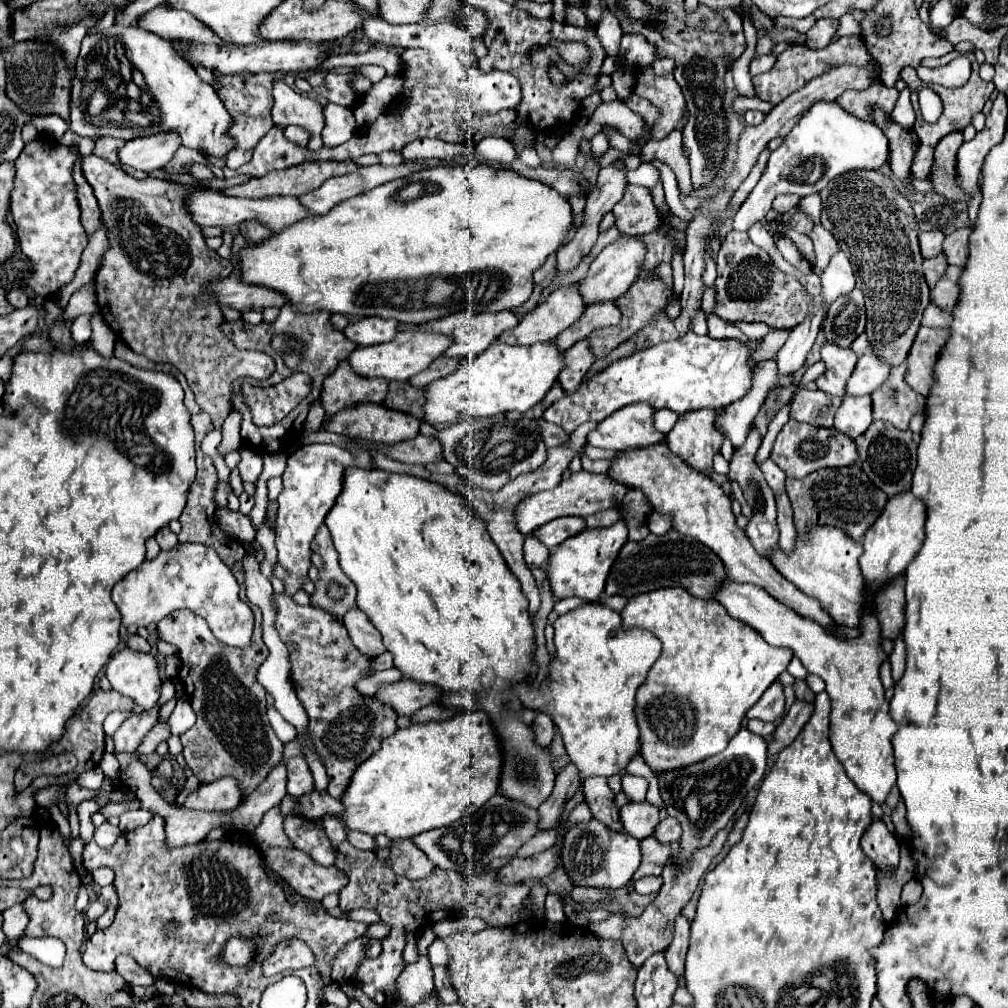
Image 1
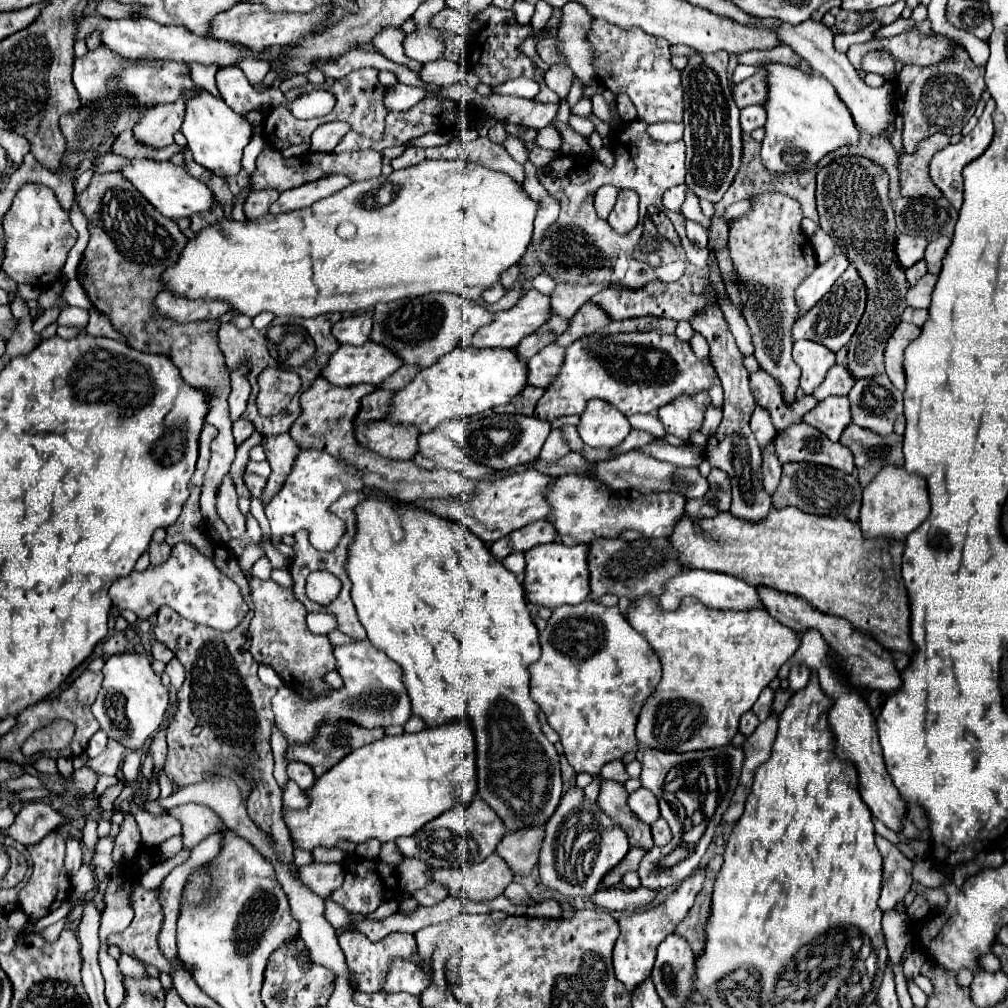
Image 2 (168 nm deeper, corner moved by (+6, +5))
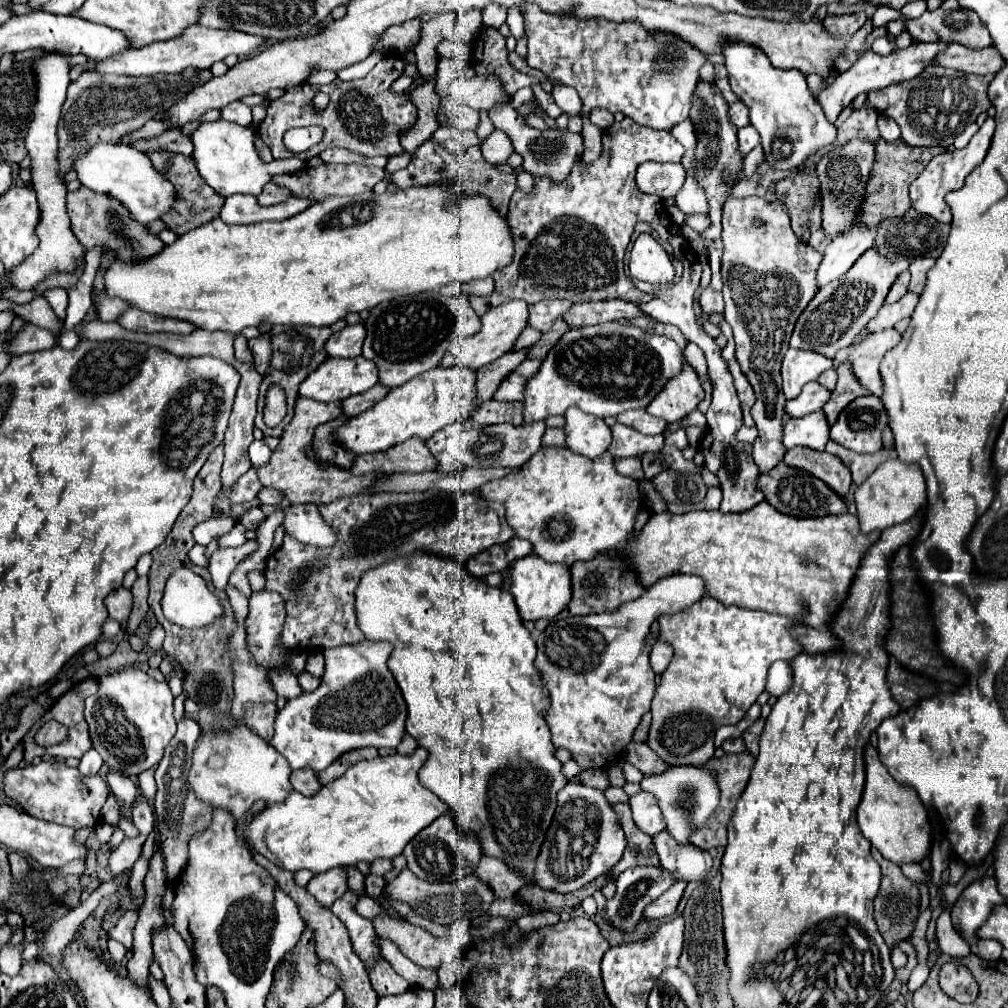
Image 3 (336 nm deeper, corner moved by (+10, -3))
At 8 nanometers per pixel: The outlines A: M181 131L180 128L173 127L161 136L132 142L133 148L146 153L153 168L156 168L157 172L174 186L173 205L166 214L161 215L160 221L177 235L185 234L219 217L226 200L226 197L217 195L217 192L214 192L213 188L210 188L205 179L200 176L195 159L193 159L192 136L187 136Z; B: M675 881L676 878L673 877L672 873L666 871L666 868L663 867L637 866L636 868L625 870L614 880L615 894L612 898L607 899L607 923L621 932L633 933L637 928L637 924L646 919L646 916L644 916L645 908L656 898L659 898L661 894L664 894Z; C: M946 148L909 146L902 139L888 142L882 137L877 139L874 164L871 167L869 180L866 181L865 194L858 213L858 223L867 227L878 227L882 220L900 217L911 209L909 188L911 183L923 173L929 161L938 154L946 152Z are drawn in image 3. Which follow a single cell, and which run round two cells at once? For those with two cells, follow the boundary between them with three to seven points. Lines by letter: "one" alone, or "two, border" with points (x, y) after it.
A: two, border (145, 152), (151, 149), (164, 149), (192, 155)
B: one
C: one

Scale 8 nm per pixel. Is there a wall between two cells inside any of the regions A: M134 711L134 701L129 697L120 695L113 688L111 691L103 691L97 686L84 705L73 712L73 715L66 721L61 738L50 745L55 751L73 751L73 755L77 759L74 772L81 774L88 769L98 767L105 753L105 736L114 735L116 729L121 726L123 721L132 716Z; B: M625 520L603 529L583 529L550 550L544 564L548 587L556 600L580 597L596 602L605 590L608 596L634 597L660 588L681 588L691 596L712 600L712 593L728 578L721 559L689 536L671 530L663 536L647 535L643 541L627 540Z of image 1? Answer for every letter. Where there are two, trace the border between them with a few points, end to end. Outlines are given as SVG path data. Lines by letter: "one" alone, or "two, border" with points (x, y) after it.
A: two, border (133, 711), (131, 709), (112, 711), (103, 721), (104, 736)
B: two, border (628, 541), (620, 548), (614, 558), (605, 579), (604, 589)

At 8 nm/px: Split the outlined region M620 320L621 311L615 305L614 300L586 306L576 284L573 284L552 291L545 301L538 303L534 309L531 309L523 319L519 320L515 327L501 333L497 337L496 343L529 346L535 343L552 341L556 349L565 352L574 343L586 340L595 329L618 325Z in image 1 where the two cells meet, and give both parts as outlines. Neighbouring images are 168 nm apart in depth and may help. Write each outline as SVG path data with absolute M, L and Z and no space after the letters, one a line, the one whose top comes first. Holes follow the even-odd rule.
M576 284L555 289L545 301L538 303L534 309L531 309L531 311L523 317L523 319L519 320L515 327L501 333L501 335L497 337L496 343L529 346L535 343L552 341L552 339L559 336L559 333L567 329L567 327L571 327L571 325L575 324L575 321L579 320L585 306L576 288Z
M614 300L585 306L579 320L559 333L558 337L552 339L552 343L555 344L556 349L565 352L574 343L586 340L595 329L618 325L620 320L621 311L615 305Z

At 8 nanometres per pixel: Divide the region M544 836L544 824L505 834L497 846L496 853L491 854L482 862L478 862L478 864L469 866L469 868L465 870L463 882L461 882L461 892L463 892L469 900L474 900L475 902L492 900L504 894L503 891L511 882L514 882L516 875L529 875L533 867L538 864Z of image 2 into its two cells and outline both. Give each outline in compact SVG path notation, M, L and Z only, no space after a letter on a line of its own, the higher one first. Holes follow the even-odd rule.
M544 824L508 832L497 846L496 854L505 859L515 875L529 875L538 864L544 836Z
M494 853L465 870L461 892L475 902L492 900L504 894L503 891L514 882L515 876L505 859Z

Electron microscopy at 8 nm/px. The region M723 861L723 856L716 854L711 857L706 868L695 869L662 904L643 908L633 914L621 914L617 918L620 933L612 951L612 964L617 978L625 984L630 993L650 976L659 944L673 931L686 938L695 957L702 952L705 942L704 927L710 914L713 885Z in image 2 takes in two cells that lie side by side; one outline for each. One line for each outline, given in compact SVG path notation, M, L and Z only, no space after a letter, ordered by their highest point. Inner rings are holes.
M721 854L711 857L706 867L706 877L701 891L697 893L693 906L685 918L677 924L674 932L686 938L695 957L702 952L705 942L704 927L710 914L710 901L715 878L723 865L724 858Z
M705 867L695 869L691 876L681 882L679 887L673 890L662 904L643 908L643 910L633 912L633 914L621 914L617 918L620 933L612 951L612 964L617 978L625 984L630 993L638 984L650 976L659 944L667 935L673 933L677 924L681 922L682 918L685 918L694 904L697 893L703 887L705 877Z

